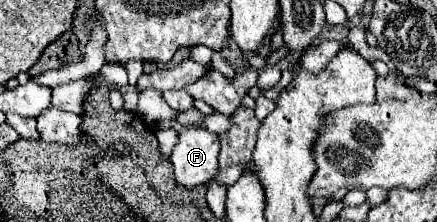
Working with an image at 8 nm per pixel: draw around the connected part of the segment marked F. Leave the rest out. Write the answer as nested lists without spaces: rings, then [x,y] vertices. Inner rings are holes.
[[[190,126],[180,132],[178,144],[170,156],[176,182],[184,188],[208,184],[218,174],[220,138],[202,126]]]

